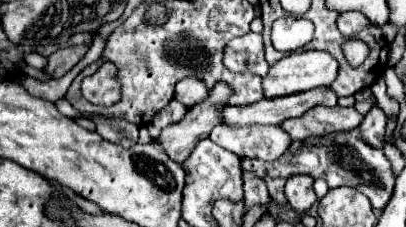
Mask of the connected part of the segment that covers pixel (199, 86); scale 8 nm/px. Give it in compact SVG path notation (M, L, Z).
M185 78L175 86L175 100L179 100L187 110L201 104L207 98L207 88L201 80Z

